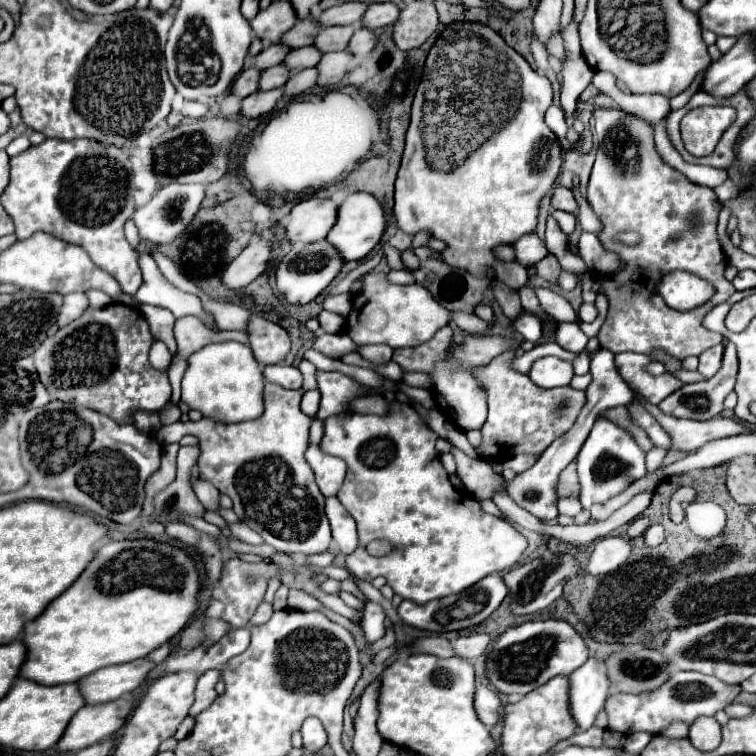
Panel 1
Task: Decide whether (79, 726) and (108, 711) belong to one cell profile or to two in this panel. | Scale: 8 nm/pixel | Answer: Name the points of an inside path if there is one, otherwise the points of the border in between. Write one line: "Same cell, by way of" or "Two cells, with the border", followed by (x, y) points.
Same cell, by way of (89, 724)

